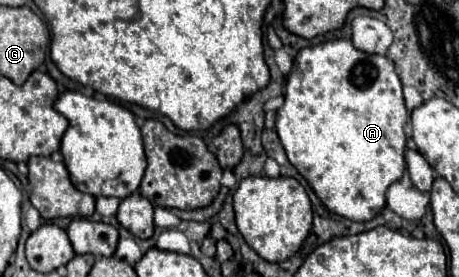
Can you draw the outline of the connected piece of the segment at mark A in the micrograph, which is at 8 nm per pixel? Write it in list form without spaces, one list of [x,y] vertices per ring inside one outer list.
[[[333,39],[327,43],[315,45],[315,47],[305,47],[295,55],[293,69],[287,75],[287,83],[285,83],[285,103],[277,111],[277,133],[279,133],[281,145],[285,147],[285,153],[291,161],[291,165],[313,185],[313,191],[317,193],[317,197],[323,201],[323,205],[329,211],[333,211],[341,217],[347,217],[351,221],[369,221],[385,207],[387,187],[391,183],[399,181],[403,171],[405,171],[405,123],[407,123],[407,119],[409,119],[409,113],[407,113],[405,103],[403,103],[401,79],[397,77],[391,59],[381,57],[381,55],[367,55],[367,53],[355,49],[351,39]]]

